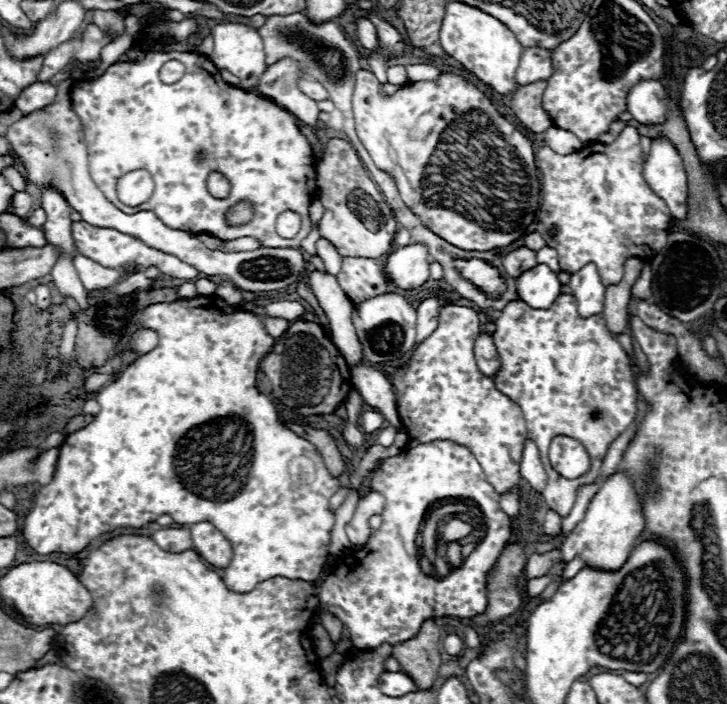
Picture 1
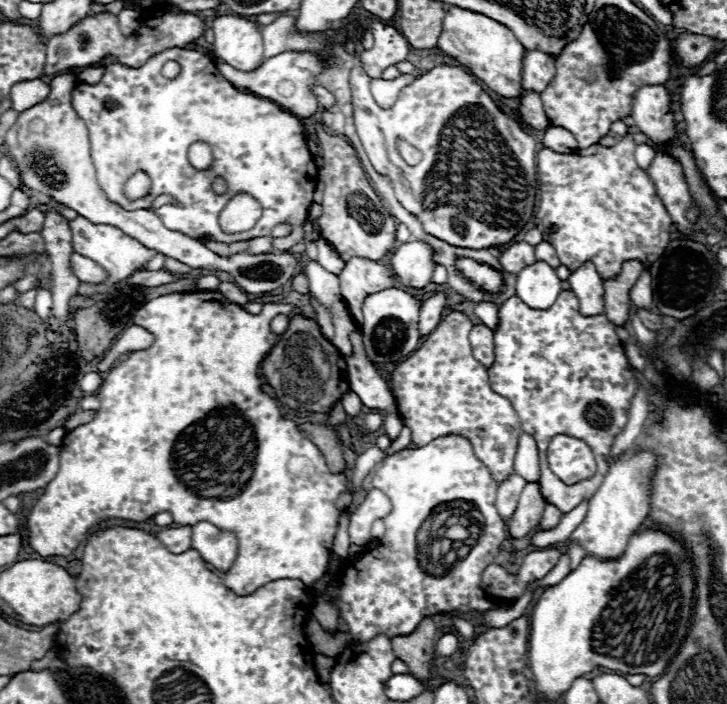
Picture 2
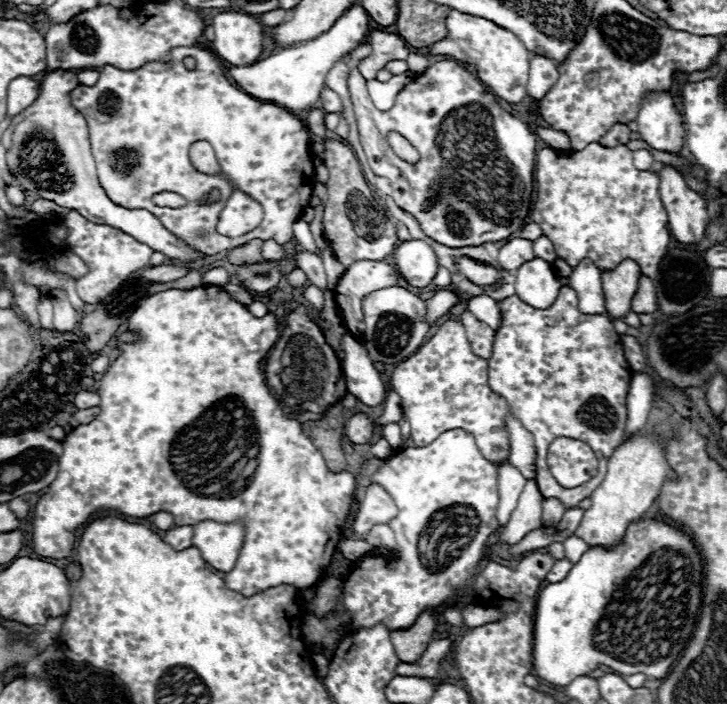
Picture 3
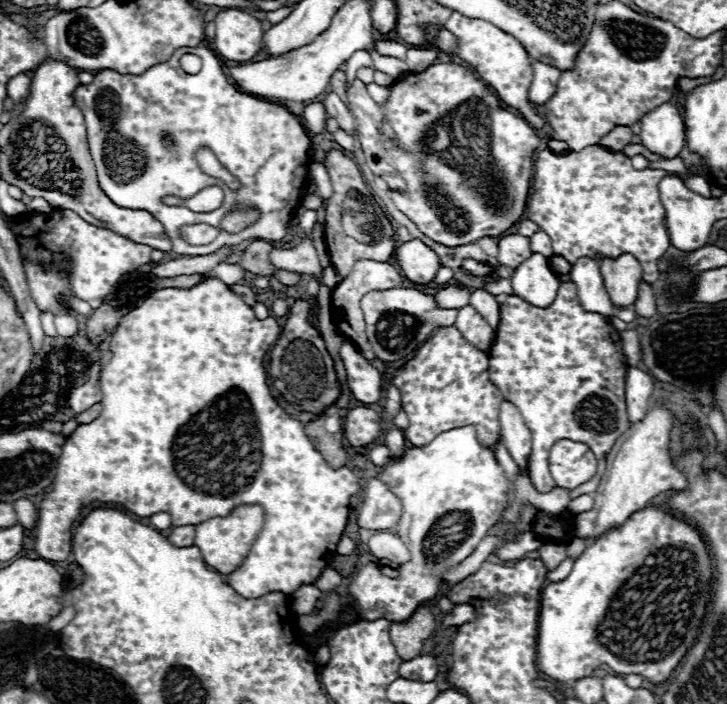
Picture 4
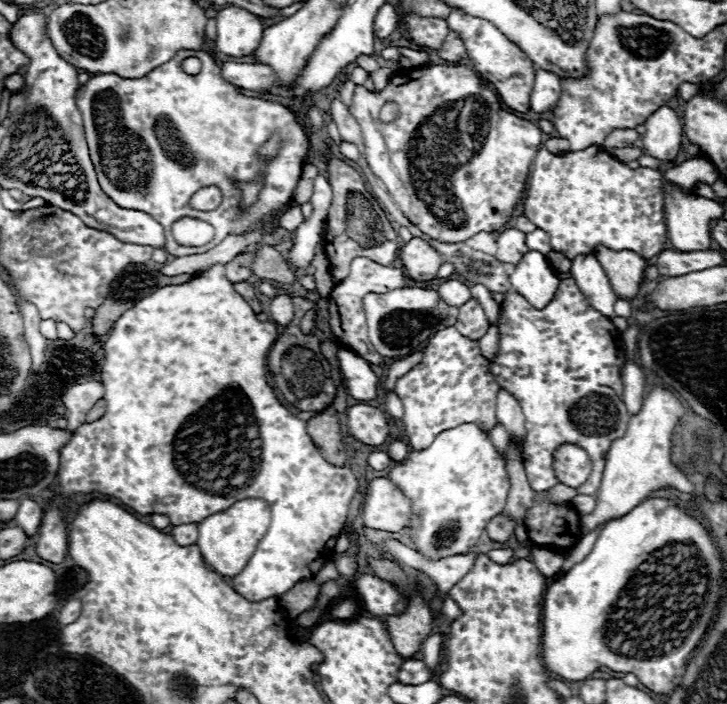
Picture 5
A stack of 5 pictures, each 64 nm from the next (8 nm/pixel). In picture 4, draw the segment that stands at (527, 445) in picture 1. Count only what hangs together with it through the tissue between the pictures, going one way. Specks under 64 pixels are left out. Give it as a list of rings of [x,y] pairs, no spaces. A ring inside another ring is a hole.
[[[502,400],[498,418],[500,418],[500,428],[508,452],[512,454],[514,462],[522,468],[522,472],[526,472],[526,458],[530,452],[530,430],[526,428],[522,414],[514,404]]]

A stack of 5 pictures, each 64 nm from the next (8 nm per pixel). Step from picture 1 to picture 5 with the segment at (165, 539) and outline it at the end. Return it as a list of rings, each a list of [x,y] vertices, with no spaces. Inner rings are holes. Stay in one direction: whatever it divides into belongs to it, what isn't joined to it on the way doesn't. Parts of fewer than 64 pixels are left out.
[[[180,524],[172,528],[172,538],[180,546],[190,546],[198,540],[198,524]]]

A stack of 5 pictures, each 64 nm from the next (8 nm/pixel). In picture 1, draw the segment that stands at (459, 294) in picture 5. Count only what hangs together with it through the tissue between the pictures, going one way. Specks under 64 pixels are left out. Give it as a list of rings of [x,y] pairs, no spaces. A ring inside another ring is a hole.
[[[426,298],[424,302],[418,304],[418,324],[416,324],[416,346],[434,332],[438,326],[438,314],[442,310],[442,300],[440,298]]]

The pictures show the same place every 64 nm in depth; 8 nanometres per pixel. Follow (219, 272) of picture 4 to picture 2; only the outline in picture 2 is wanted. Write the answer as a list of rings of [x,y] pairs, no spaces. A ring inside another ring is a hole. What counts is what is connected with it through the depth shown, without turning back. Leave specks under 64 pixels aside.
[[[208,274],[208,276],[202,276],[198,280],[198,290],[216,290],[220,286],[220,278],[216,274]]]

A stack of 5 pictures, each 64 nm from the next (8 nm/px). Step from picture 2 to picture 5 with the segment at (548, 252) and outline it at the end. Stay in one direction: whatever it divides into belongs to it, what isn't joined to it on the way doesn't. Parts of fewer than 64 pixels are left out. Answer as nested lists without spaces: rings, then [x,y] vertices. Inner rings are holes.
[[[536,228],[534,232],[528,232],[528,234],[526,234],[526,244],[528,244],[528,248],[530,248],[530,250],[542,252],[542,254],[552,252],[550,236],[548,236],[544,230],[540,230],[540,228]]]

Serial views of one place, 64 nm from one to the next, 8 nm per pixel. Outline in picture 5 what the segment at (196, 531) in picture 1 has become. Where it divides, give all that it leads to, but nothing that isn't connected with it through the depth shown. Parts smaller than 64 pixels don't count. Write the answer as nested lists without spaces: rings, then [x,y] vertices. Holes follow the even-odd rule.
[[[246,498],[232,504],[228,510],[208,516],[198,524],[198,540],[196,546],[200,548],[204,560],[224,576],[236,576],[248,564],[250,556],[254,554],[256,546],[260,544],[262,536],[270,526],[270,506],[262,498]]]

